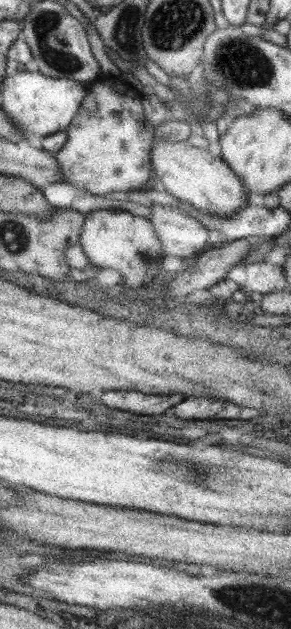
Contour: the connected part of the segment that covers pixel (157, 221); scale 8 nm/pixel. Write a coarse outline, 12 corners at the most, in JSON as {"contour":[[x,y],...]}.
{"contour":[[150,206],[162,256],[189,261],[208,229],[182,208]]}

